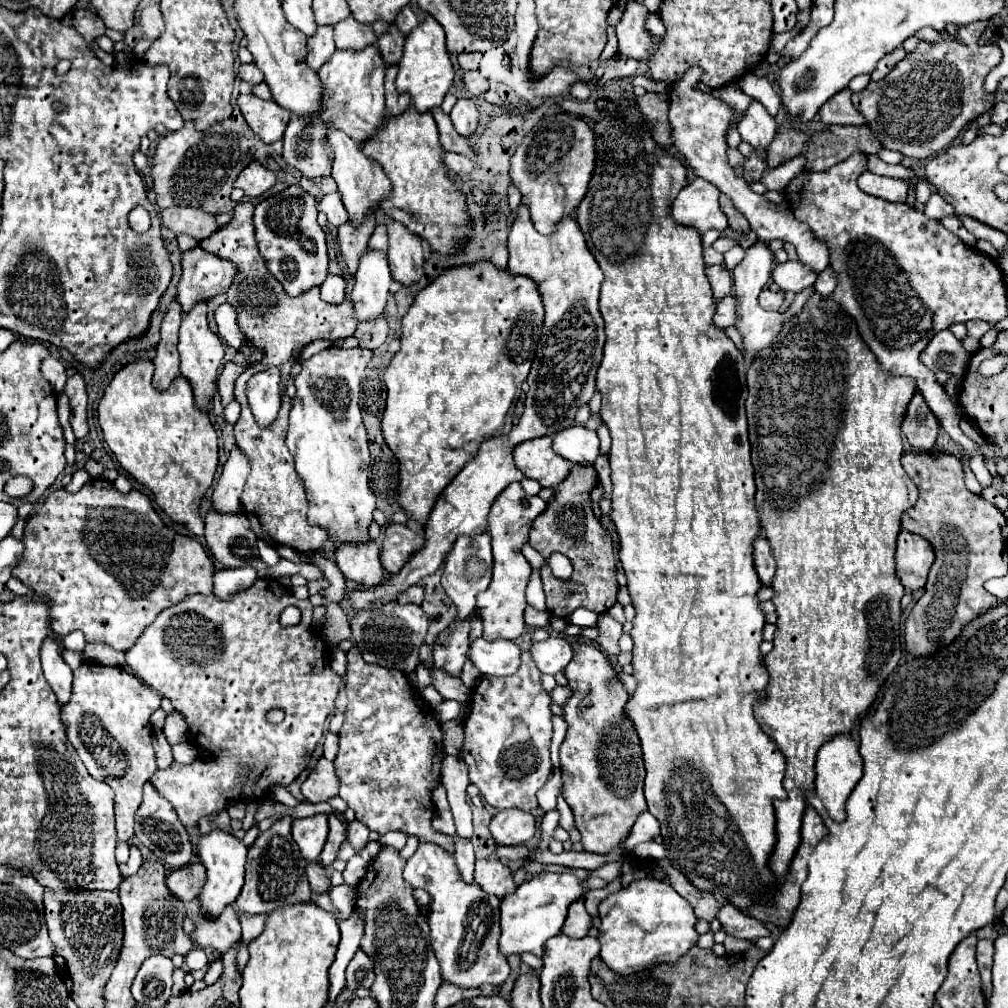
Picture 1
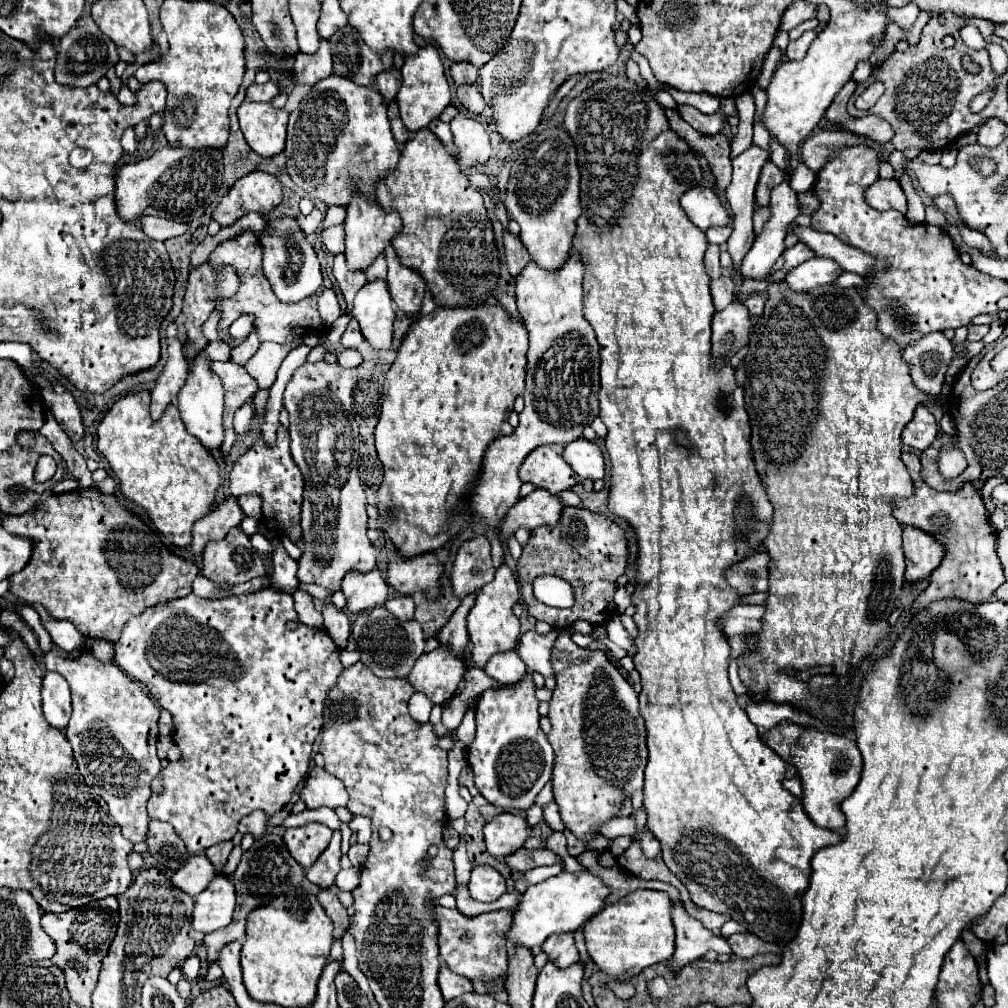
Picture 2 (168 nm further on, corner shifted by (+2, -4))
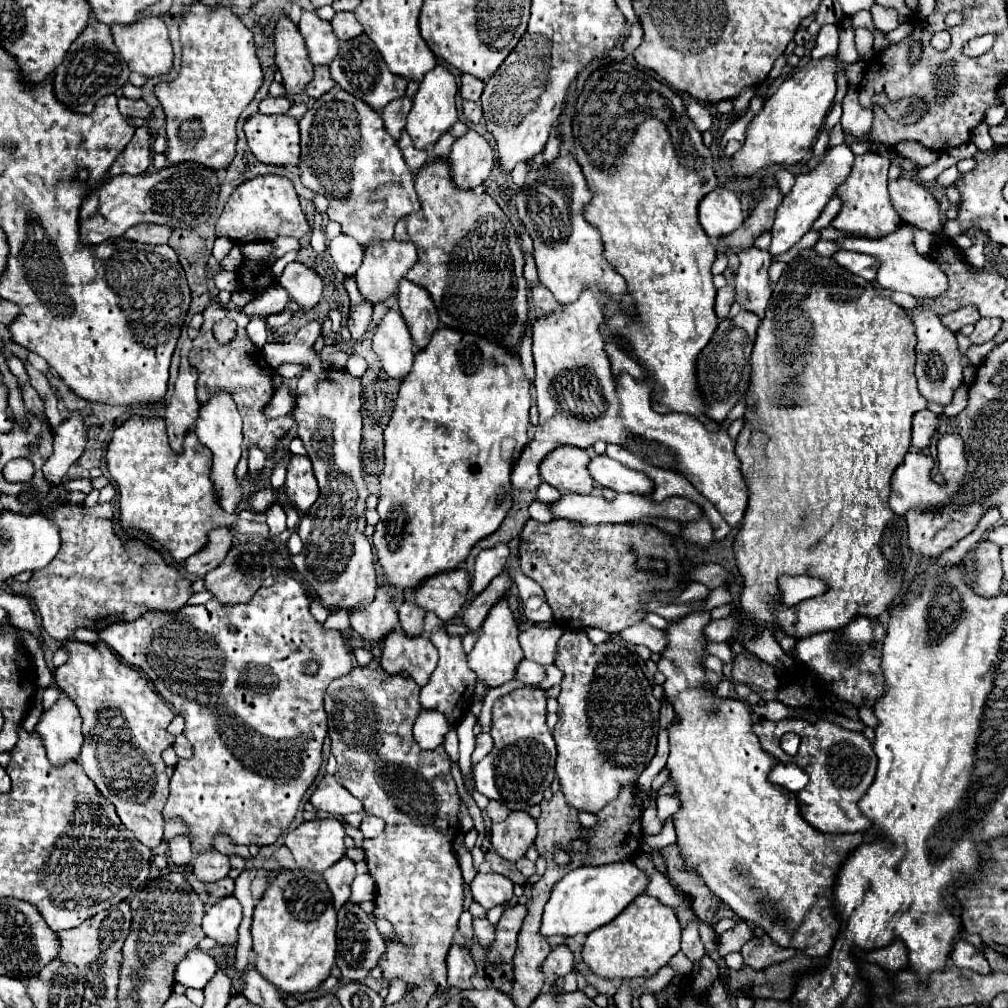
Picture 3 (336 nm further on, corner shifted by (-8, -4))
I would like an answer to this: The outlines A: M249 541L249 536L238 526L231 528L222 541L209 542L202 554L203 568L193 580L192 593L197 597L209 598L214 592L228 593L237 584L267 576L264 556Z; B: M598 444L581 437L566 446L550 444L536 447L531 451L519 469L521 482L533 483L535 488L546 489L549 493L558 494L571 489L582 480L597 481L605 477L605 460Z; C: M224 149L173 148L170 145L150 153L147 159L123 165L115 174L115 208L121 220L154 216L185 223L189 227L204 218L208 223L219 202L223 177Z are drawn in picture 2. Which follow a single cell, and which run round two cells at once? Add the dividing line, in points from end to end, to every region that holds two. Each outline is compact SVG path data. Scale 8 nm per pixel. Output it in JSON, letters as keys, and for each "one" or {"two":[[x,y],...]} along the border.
{"A":{"two":[[200,574],[209,578],[216,585],[228,584],[232,586]]},"B":{"two":[[565,446],[562,450],[562,457],[581,480]]},"C":"one"}

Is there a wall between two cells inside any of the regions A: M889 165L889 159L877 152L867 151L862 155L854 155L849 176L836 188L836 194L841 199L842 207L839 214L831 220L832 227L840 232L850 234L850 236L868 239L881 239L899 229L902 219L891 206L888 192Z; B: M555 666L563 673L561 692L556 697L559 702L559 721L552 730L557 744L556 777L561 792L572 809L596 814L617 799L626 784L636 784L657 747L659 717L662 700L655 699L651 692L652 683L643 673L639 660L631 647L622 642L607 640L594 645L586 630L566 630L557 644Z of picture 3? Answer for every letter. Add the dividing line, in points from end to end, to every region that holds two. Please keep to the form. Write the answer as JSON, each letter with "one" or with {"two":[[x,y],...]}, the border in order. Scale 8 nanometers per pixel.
{"A":"one","B":"one"}

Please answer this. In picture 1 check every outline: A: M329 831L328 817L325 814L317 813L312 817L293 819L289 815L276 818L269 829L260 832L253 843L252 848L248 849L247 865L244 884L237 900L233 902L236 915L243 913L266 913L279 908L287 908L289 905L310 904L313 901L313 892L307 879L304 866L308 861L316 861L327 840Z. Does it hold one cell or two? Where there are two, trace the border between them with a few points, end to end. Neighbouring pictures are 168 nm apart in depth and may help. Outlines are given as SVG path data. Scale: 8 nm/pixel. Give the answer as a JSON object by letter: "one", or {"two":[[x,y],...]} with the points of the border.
{"A":{"two":[[294,819],[291,823],[292,839],[298,846],[300,854],[307,861]]}}

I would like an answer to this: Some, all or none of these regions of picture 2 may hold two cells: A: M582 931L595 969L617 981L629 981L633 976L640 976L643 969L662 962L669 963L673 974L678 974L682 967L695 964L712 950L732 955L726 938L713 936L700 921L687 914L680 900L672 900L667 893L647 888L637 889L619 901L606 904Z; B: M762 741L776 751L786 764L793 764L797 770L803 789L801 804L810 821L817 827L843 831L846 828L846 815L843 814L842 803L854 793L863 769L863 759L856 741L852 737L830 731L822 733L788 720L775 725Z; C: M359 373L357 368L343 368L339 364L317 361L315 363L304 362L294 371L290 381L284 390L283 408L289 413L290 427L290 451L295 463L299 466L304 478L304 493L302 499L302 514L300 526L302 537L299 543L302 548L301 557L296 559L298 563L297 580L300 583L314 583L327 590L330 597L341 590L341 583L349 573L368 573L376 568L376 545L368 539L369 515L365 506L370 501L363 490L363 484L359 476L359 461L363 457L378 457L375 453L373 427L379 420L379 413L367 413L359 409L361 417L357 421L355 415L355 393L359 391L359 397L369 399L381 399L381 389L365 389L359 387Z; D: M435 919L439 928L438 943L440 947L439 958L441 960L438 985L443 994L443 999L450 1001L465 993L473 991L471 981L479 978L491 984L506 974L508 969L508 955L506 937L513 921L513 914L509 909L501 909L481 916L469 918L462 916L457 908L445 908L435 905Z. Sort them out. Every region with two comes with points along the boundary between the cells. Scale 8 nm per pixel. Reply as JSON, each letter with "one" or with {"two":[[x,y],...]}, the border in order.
{"A":{"two":[[672,900],[670,917],[674,928],[674,950],[669,962]]},"B":"one","C":"one","D":{"two":[[441,963],[446,964],[453,971],[471,980]]}}

